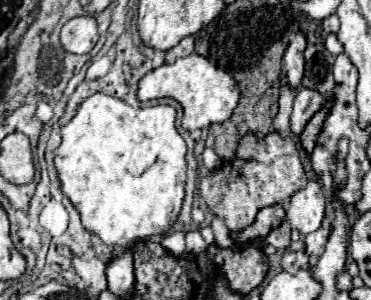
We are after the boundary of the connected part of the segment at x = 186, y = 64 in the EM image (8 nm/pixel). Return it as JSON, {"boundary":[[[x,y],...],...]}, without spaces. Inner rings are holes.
{"boundary":[[[190,54],[186,58],[176,60],[174,64],[162,64],[160,68],[148,72],[140,80],[138,88],[138,98],[144,100],[154,100],[154,98],[174,98],[182,104],[184,108],[184,118],[182,118],[182,128],[186,130],[196,130],[196,128],[208,128],[214,122],[224,122],[232,116],[234,108],[238,106],[240,90],[236,80],[216,68],[208,58],[200,54]]]}

